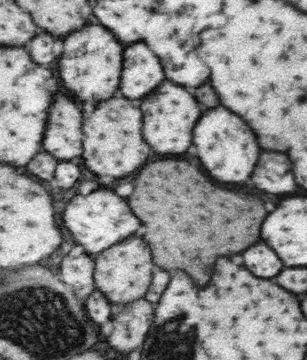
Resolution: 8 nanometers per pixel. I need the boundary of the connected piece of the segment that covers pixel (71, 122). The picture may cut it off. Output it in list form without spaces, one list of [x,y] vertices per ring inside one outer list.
[[[57,93],[49,111],[49,129],[45,129],[45,151],[57,159],[71,161],[81,155],[81,113],[63,95]]]

